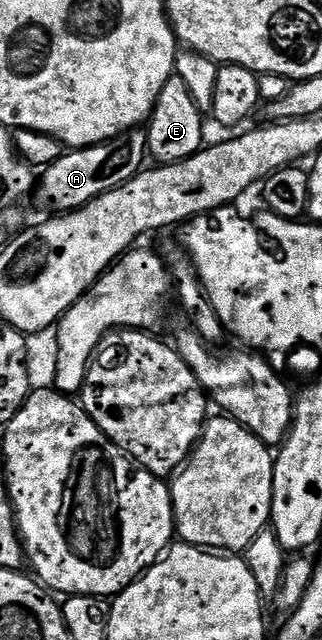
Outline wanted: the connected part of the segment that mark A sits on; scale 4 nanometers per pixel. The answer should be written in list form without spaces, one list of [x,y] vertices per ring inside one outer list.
[[[144,128],[128,129],[110,141],[92,145],[86,149],[69,149],[62,152],[53,165],[44,166],[39,184],[35,189],[35,198],[45,209],[53,209],[54,214],[72,213],[74,209],[82,209],[91,199],[103,195],[107,191],[115,191],[123,183],[127,183],[136,173],[140,173],[147,161],[149,152],[149,134]]]

